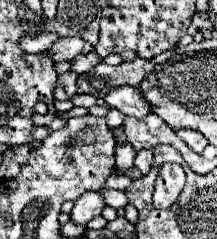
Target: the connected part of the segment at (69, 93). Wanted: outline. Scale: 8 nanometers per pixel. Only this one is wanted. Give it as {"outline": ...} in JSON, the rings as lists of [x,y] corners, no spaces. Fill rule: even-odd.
{"outline":[[[72,70],[60,74],[56,90],[54,90],[54,98],[56,100],[72,100],[76,96],[76,90],[78,90],[76,80],[78,80],[78,74]]]}

